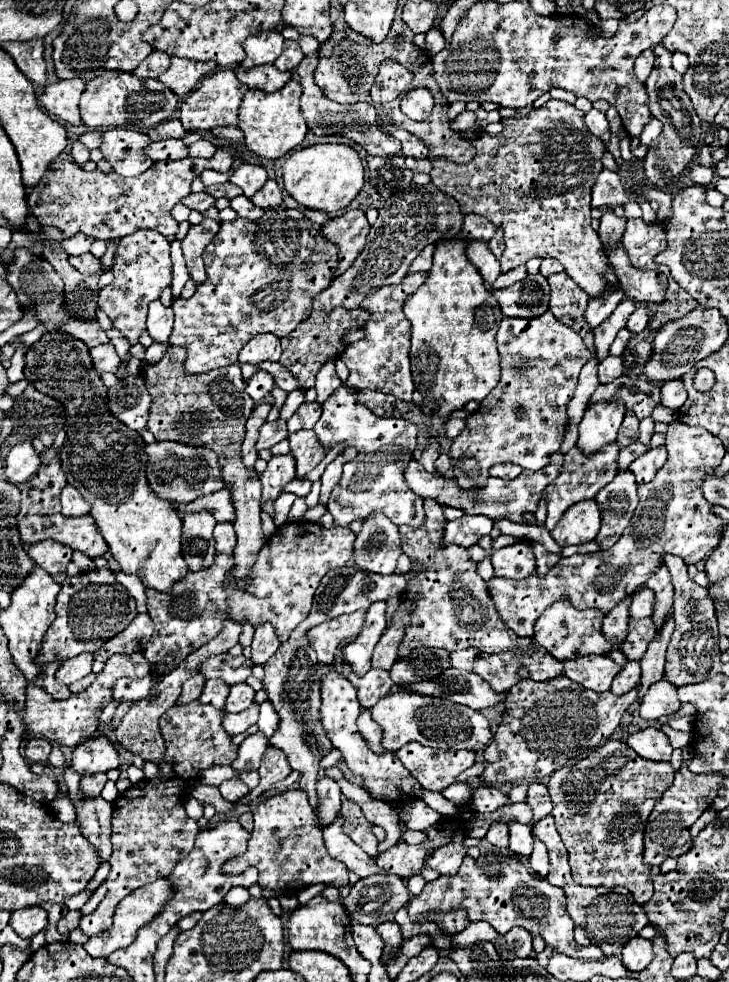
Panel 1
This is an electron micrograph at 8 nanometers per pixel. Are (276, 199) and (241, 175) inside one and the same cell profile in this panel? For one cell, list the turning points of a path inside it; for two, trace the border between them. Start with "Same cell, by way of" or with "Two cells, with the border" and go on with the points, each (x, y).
Two cells, with the border (250, 198), (253, 197), (260, 189), (262, 189), (262, 187), (266, 184), (266, 181), (268, 181), (268, 179), (271, 176)

